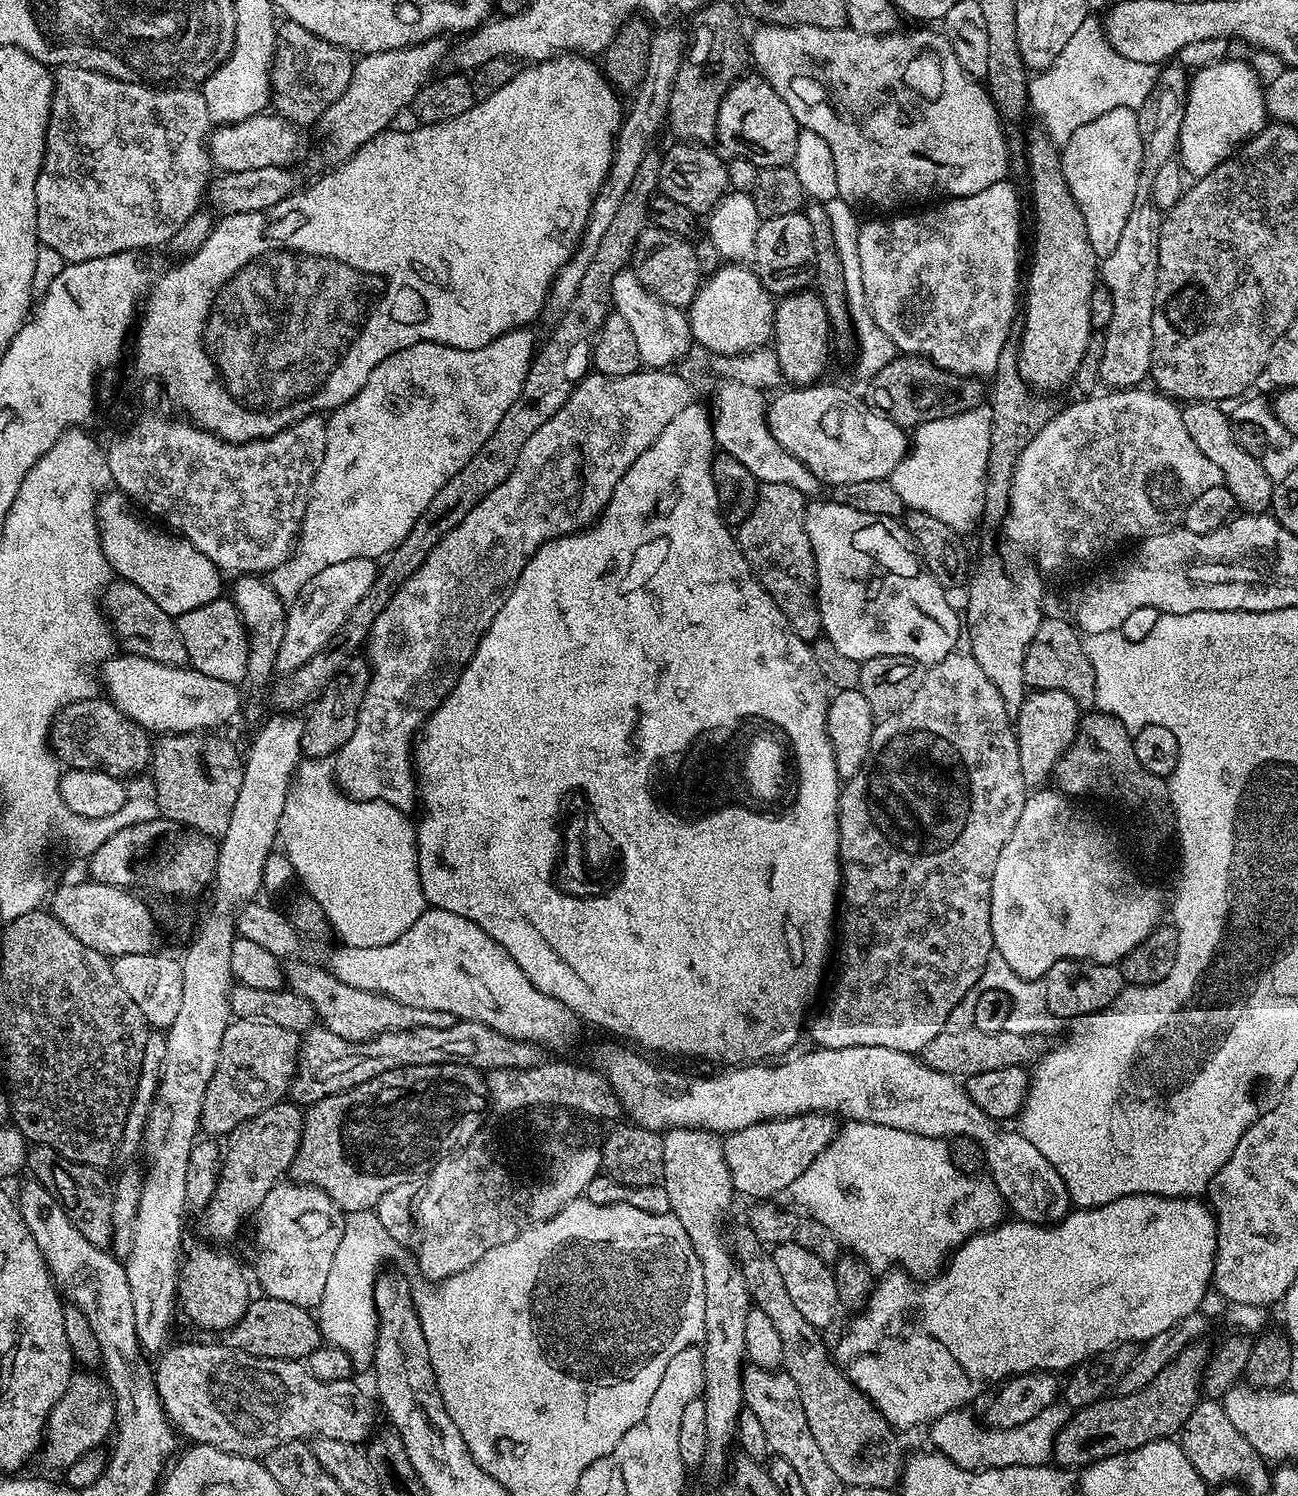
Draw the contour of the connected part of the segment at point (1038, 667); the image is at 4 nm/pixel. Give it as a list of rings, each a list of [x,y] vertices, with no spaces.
[[[1051,616],[1040,621],[1038,631],[1026,650],[1025,685],[1032,690],[1062,690],[1070,694],[1070,698],[1074,698],[1074,702],[1082,710],[1095,709],[1094,666],[1090,666],[1090,658],[1086,658],[1081,633],[1067,619],[1064,621]]]

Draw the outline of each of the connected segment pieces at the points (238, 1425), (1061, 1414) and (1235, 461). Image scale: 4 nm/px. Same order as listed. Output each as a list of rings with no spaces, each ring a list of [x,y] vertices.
[[[220,1342],[220,1344],[182,1344],[171,1348],[172,1347],[165,1349],[157,1359],[159,1362],[154,1366],[153,1376],[165,1415],[171,1421],[173,1427],[177,1431],[180,1431],[182,1436],[184,1434],[188,1442],[192,1444],[209,1444],[223,1452],[233,1452],[239,1456],[263,1458],[267,1456],[270,1450],[274,1450],[278,1446],[289,1444],[295,1440],[304,1442],[313,1436],[338,1438],[338,1442],[350,1442],[351,1444],[363,1445],[365,1441],[373,1435],[374,1429],[377,1427],[376,1412],[378,1416],[378,1408],[374,1403],[373,1397],[371,1395],[368,1397],[367,1394],[356,1385],[356,1382],[352,1380],[343,1380],[342,1382],[318,1382],[318,1378],[314,1378],[309,1374],[307,1367],[305,1367],[303,1363],[294,1360],[271,1360],[270,1358],[262,1358],[261,1356],[251,1356],[245,1352],[240,1352],[237,1348],[228,1347],[227,1343],[224,1342]]]
[[[1057,1402],[1044,1408],[1042,1414],[1030,1418],[1030,1422],[1022,1422],[1022,1426],[1017,1428],[979,1428],[968,1410],[953,1410],[935,1417],[927,1432],[929,1431],[928,1436],[932,1439],[932,1448],[965,1470],[1038,1466],[1049,1463],[1056,1435],[1068,1421],[1069,1415],[1069,1409],[1063,1403]]]
[[[1207,400],[1185,403],[1180,409],[1182,426],[1186,426],[1190,438],[1194,438],[1194,446],[1198,446],[1198,450],[1202,450],[1202,454],[1206,454],[1206,458],[1210,458],[1210,462],[1214,462],[1218,470],[1222,470],[1223,485],[1230,490],[1230,494],[1234,494],[1237,505],[1248,514],[1263,513],[1272,503],[1273,477],[1268,477],[1261,458],[1246,454],[1246,451],[1234,442],[1234,424],[1229,413],[1220,408],[1223,407],[1219,403]]]

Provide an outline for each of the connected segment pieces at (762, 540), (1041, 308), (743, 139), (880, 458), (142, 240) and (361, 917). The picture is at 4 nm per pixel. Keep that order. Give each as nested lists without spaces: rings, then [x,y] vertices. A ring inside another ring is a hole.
[[[761,483],[750,514],[738,526],[738,539],[742,554],[752,567],[757,582],[768,591],[772,602],[780,607],[782,614],[788,619],[790,630],[794,630],[798,638],[813,642],[822,636],[822,629],[820,607],[816,605],[816,563],[814,550],[810,546],[810,534],[806,534],[805,507],[806,496],[798,489],[788,485]]]
[[[1033,126],[1029,132],[1026,132],[1026,139],[1024,141],[1024,156],[1026,157],[1026,173],[1028,172],[1028,186],[1032,190],[1032,265],[1027,265],[1026,268],[1026,291],[1022,296],[1022,320],[1024,316],[1024,333],[1018,339],[1018,355],[1020,357],[1020,376],[1024,383],[1028,385],[1029,389],[1035,390],[1040,394],[1048,394],[1044,392],[1056,392],[1059,388],[1064,388],[1073,383],[1076,371],[1078,370],[1078,362],[1082,362],[1082,354],[1086,354],[1086,342],[1090,338],[1090,334],[1094,331],[1092,323],[1090,322],[1090,294],[1098,286],[1098,258],[1094,254],[1094,246],[1090,246],[1090,234],[1086,234],[1086,218],[1082,218],[1082,210],[1078,210],[1078,202],[1074,202],[1074,194],[1070,194],[1070,186],[1066,186],[1066,174],[1062,174],[1062,162],[1060,161],[1061,149],[1053,143],[1052,139],[1046,134],[1046,130],[1039,126]]]
[[[748,74],[737,80],[722,98],[714,140],[729,157],[741,156],[754,162],[756,168],[764,169],[791,165],[801,131],[794,114],[790,114],[790,106],[782,102],[774,86],[759,74]]]
[[[817,382],[807,386],[792,386],[787,390],[789,392],[781,391],[776,401],[774,399],[767,405],[768,426],[772,431],[774,439],[777,440],[794,458],[800,459],[802,463],[812,471],[819,483],[826,486],[835,486],[838,484],[849,484],[850,482],[870,482],[871,480],[886,480],[891,477],[894,466],[898,466],[898,462],[902,462],[902,458],[908,452],[910,447],[910,436],[905,429],[901,428],[899,424],[895,424],[890,417],[885,416],[884,413],[876,411],[871,403],[859,400],[852,392],[847,392],[844,388],[839,388],[836,384],[824,384],[825,382]]]
[[[69,64],[57,67],[52,81],[52,101],[48,111],[48,129],[42,166],[38,182],[34,186],[36,199],[36,234],[40,244],[58,250],[65,262],[77,264],[94,258],[106,258],[119,252],[136,252],[140,248],[156,248],[167,245],[169,238],[186,223],[186,218],[201,207],[208,191],[208,182],[214,175],[212,153],[208,151],[210,133],[214,125],[210,110],[206,106],[203,91],[196,86],[149,86],[135,84],[129,80],[119,80],[94,70],[86,70]]]
[[[308,762],[301,763],[296,770],[296,775],[292,777],[292,784],[288,787],[286,794],[286,806],[282,806],[282,818],[280,819],[279,843],[282,845],[282,851],[285,856],[290,858],[292,870],[295,879],[304,883],[307,895],[324,912],[324,919],[340,935],[339,943],[349,948],[365,948],[366,946],[382,946],[386,942],[394,942],[394,938],[402,938],[414,922],[423,914],[426,901],[424,891],[420,885],[420,875],[418,874],[418,854],[416,853],[416,828],[408,821],[409,817],[405,813],[399,812],[392,804],[387,804],[385,800],[353,800],[351,796],[345,796],[341,793],[339,787],[334,783],[333,777],[328,776],[316,766]]]

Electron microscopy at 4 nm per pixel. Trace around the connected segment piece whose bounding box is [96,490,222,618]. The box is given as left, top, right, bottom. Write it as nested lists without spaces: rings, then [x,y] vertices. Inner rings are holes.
[[[109,490],[96,501],[96,525],[100,531],[100,541],[102,542],[102,552],[106,554],[108,565],[119,579],[128,580],[138,590],[150,594],[166,614],[174,618],[186,614],[186,610],[194,610],[198,606],[206,606],[210,602],[221,599],[220,579],[222,573],[206,554],[199,552],[194,545],[185,540],[179,534],[171,531],[155,532],[152,528],[147,528],[138,517],[135,516],[133,505],[127,496],[119,490]]]

